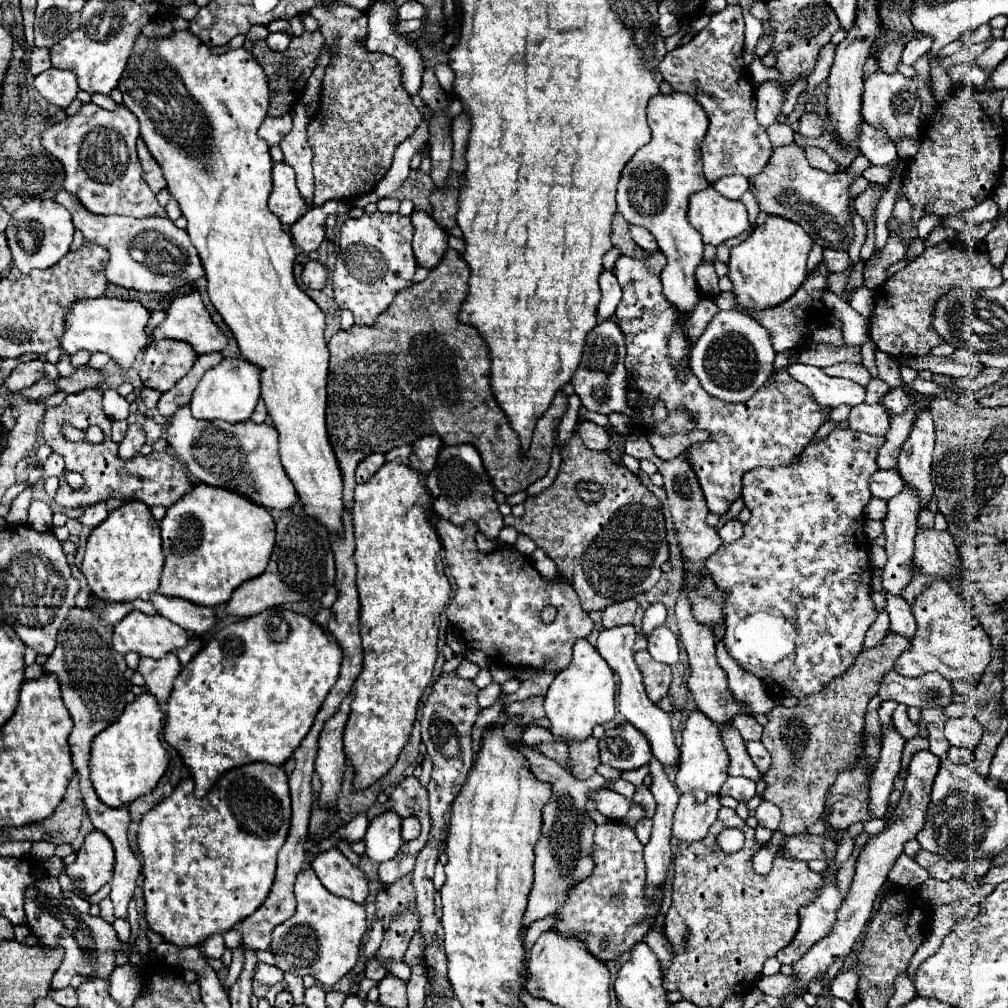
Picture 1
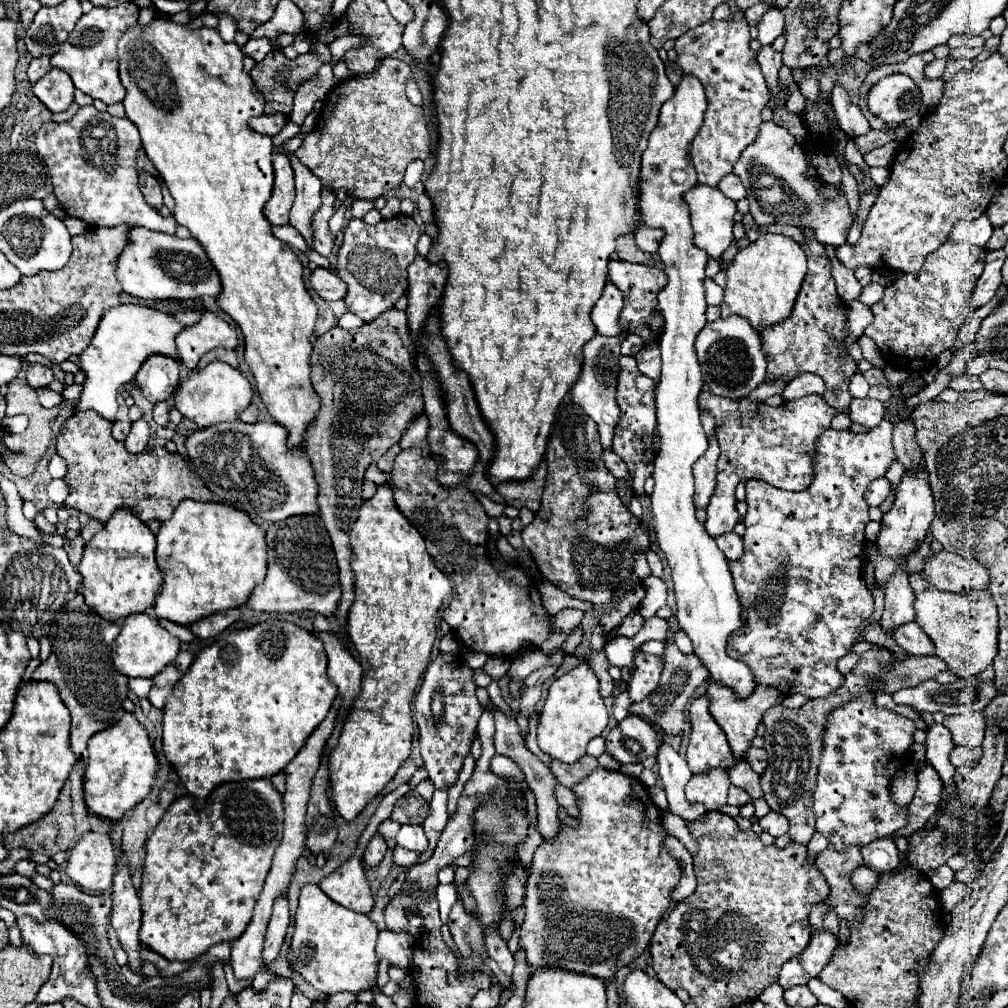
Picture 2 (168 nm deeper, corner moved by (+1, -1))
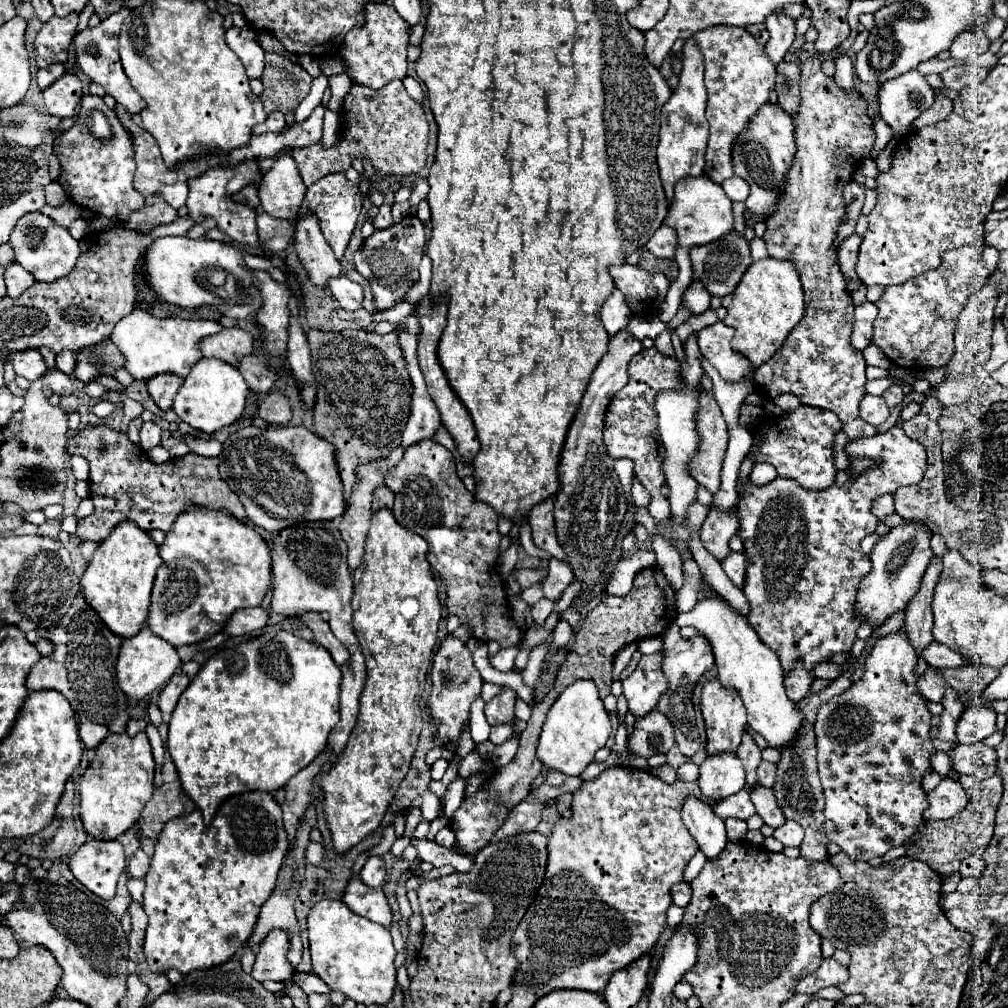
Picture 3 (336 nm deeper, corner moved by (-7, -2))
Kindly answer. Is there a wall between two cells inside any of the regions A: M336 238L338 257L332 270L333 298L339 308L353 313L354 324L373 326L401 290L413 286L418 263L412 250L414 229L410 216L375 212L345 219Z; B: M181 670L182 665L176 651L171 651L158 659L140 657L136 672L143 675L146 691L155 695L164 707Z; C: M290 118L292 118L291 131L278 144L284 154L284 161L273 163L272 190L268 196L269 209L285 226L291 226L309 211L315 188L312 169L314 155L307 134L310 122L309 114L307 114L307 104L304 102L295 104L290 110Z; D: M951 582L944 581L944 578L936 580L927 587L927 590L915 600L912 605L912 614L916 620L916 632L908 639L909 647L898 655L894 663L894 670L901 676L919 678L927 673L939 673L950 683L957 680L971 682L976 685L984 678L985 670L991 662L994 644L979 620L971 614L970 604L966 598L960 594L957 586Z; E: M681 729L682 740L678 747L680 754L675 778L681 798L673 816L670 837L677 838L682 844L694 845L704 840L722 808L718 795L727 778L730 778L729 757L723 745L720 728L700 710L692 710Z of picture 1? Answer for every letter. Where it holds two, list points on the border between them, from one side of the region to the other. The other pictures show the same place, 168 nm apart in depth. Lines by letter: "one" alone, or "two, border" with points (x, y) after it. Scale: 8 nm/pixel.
A: one
B: one
C: two, border (283, 161), (293, 171), (296, 188), (310, 206)
D: one
E: two, border (681, 794), (689, 794), (699, 803), (705, 801), (710, 796), (717, 796)

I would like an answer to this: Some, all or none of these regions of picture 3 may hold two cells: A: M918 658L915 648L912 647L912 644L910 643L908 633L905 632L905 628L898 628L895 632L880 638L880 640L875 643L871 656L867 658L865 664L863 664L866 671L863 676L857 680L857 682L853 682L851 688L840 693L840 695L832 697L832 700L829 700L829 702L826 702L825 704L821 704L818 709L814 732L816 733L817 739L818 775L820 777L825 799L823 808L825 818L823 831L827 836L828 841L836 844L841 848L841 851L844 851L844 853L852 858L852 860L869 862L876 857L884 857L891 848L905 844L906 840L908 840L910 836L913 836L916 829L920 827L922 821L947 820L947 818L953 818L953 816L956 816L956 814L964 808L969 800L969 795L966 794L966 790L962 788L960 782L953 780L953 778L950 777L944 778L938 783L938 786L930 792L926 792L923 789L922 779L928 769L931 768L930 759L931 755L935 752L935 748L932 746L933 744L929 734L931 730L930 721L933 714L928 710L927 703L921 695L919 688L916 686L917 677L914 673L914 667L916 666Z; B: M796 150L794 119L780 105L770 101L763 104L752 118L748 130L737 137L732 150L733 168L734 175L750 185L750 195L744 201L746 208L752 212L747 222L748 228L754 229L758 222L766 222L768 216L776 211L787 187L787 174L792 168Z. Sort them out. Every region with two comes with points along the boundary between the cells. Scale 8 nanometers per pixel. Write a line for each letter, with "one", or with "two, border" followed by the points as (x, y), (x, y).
A: two, border (927, 792), (928, 805), (922, 813), (923, 820)
B: one

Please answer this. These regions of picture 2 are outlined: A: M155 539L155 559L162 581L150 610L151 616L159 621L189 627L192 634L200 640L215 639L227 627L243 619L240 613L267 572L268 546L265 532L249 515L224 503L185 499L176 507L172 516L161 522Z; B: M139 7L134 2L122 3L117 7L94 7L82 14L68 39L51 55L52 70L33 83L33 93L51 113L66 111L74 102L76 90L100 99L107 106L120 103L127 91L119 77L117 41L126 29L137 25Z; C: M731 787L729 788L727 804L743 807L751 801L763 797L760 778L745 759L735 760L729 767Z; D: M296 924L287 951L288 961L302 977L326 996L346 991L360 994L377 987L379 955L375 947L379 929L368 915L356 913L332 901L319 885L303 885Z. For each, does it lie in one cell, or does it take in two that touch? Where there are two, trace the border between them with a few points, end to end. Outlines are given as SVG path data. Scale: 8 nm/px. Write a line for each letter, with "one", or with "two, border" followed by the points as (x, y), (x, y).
A: two, border (242, 609), (237, 607), (221, 610), (200, 618), (188, 626)
B: two, border (53, 68), (57, 67), (63, 70), (77, 89)
C: two, border (731, 785), (738, 786), (751, 800)
D: one

